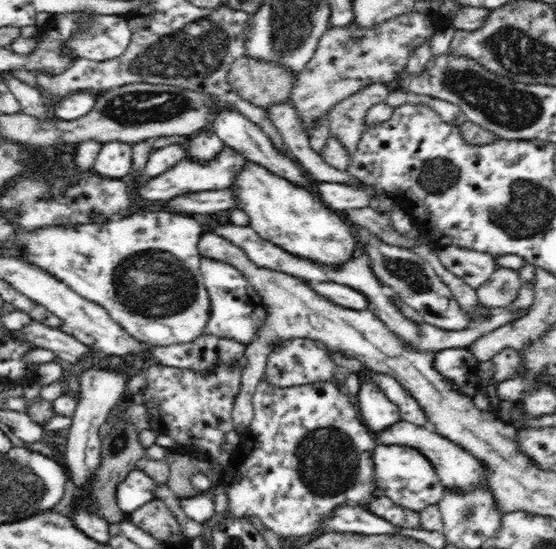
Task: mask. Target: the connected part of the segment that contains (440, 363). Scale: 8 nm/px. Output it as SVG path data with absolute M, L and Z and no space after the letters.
M449 348L435 354L434 366L442 375L459 386L460 392L465 392L471 399L482 387L476 383L479 376L478 361L468 348Z

